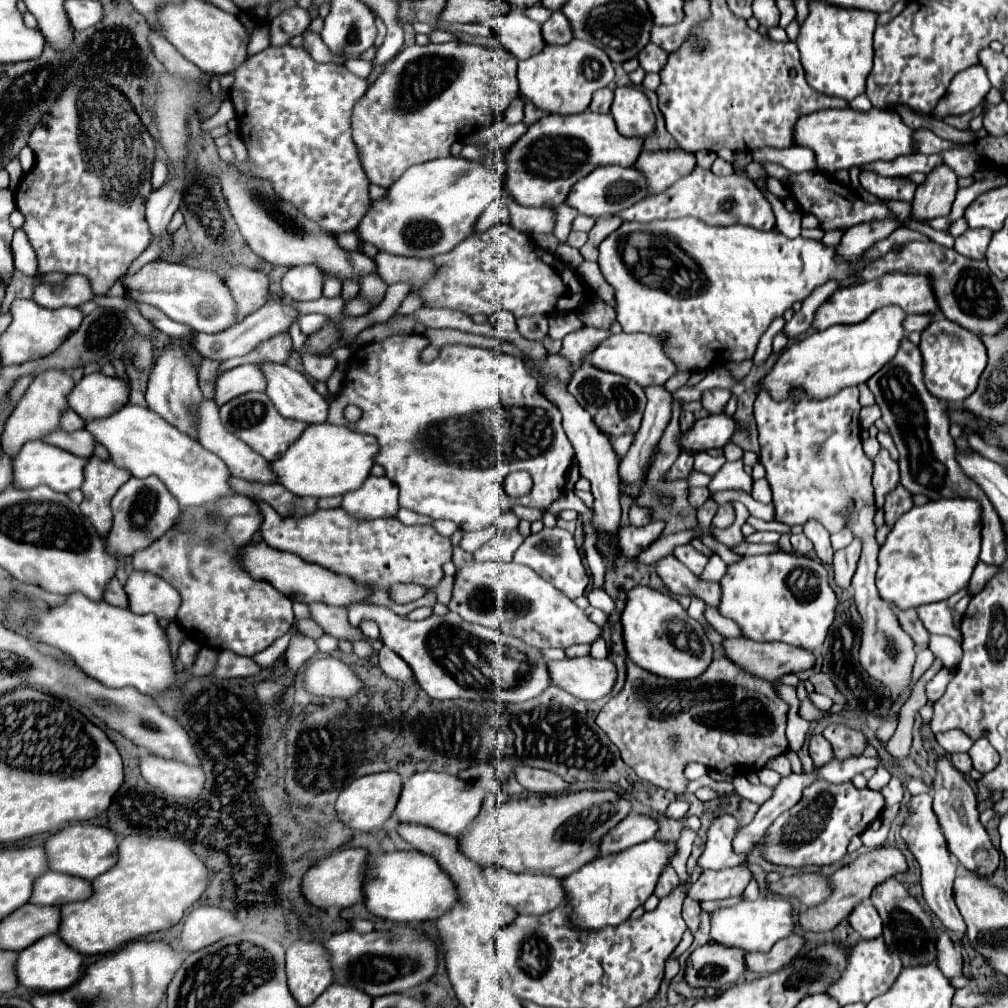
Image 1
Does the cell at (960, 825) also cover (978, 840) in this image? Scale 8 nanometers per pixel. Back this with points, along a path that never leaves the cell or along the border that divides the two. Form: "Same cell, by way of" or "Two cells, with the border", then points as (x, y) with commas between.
Same cell, by way of (966, 836)

